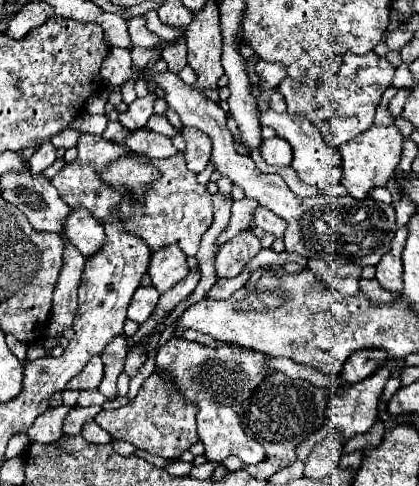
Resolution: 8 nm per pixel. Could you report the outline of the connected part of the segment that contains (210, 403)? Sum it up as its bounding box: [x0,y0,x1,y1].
[155,339,273,465]

